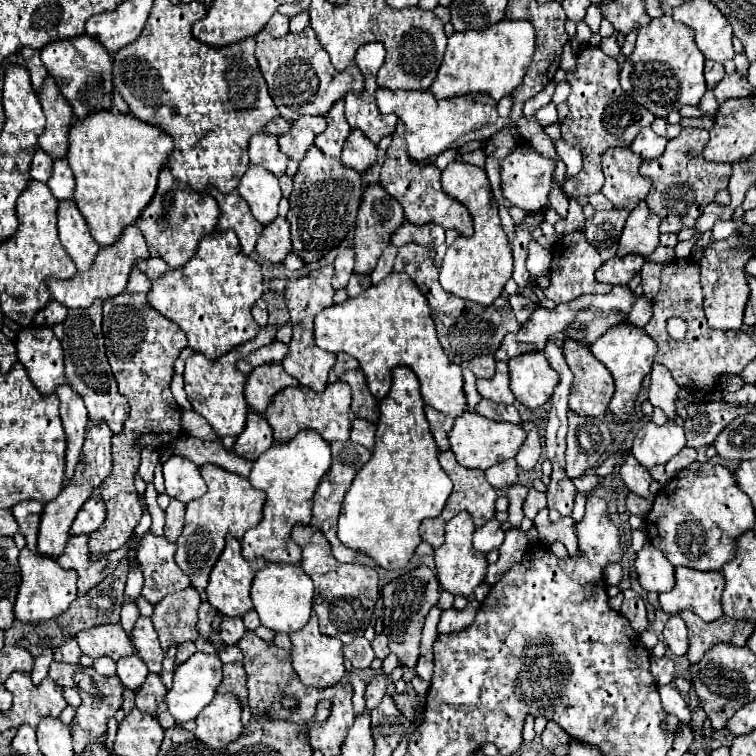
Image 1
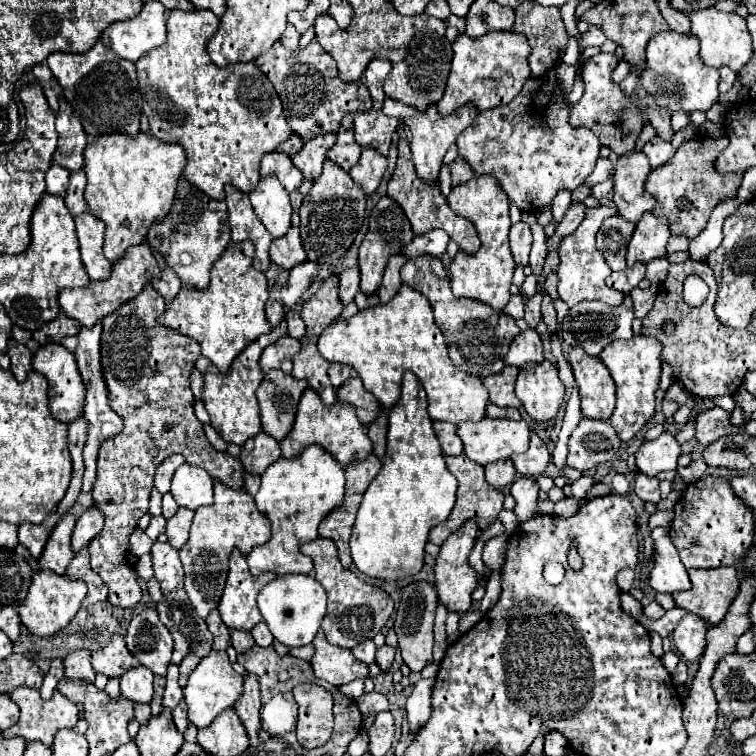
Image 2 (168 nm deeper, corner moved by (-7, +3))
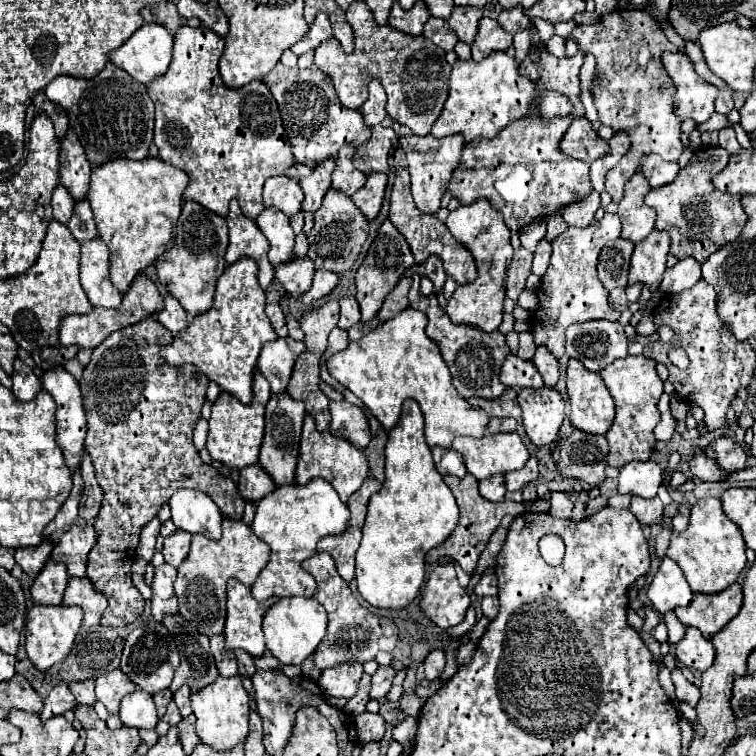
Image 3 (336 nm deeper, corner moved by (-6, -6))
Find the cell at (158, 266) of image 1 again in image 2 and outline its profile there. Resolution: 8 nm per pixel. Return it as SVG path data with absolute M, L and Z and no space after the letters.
M165 268L159 282L153 284L153 288L159 292L159 296L163 296L165 302L171 302L181 290L181 280L175 276L175 272L171 268Z

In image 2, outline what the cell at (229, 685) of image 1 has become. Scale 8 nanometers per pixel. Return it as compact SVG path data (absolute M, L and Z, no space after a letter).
M249 674L245 678L245 690L243 690L243 696L239 698L239 704L235 704L235 712L237 716L241 718L247 734L251 740L261 740L259 738L259 730L261 730L261 724L259 724L259 708L261 708L261 702L259 702L259 684L255 680L255 674Z

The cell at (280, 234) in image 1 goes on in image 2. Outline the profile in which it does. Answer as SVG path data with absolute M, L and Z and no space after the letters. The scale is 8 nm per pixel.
M291 228L287 232L287 236L273 240L269 252L271 252L271 260L285 270L291 270L293 266L307 260L307 254L305 254L301 238L299 238L299 228Z

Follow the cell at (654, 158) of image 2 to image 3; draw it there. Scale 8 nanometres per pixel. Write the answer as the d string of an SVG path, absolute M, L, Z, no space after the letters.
M654 153L646 155L646 157L642 159L642 167L640 167L640 171L646 175L646 179L648 179L648 183L650 183L652 187L662 187L662 185L674 181L678 169L680 169L678 163L664 161L662 157L658 157L658 155L654 155Z

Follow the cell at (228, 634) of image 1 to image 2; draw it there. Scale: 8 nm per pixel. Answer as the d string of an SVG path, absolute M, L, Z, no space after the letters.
M231 630L231 646L241 654L241 652L247 652L251 650L253 646L253 638L249 632L239 632L239 630Z

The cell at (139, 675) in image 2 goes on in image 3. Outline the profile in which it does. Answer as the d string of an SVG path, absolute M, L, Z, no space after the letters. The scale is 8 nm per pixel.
M142 689L128 693L120 703L120 719L124 725L130 727L154 729L158 723L158 715L156 715L156 705L152 701L152 695Z

